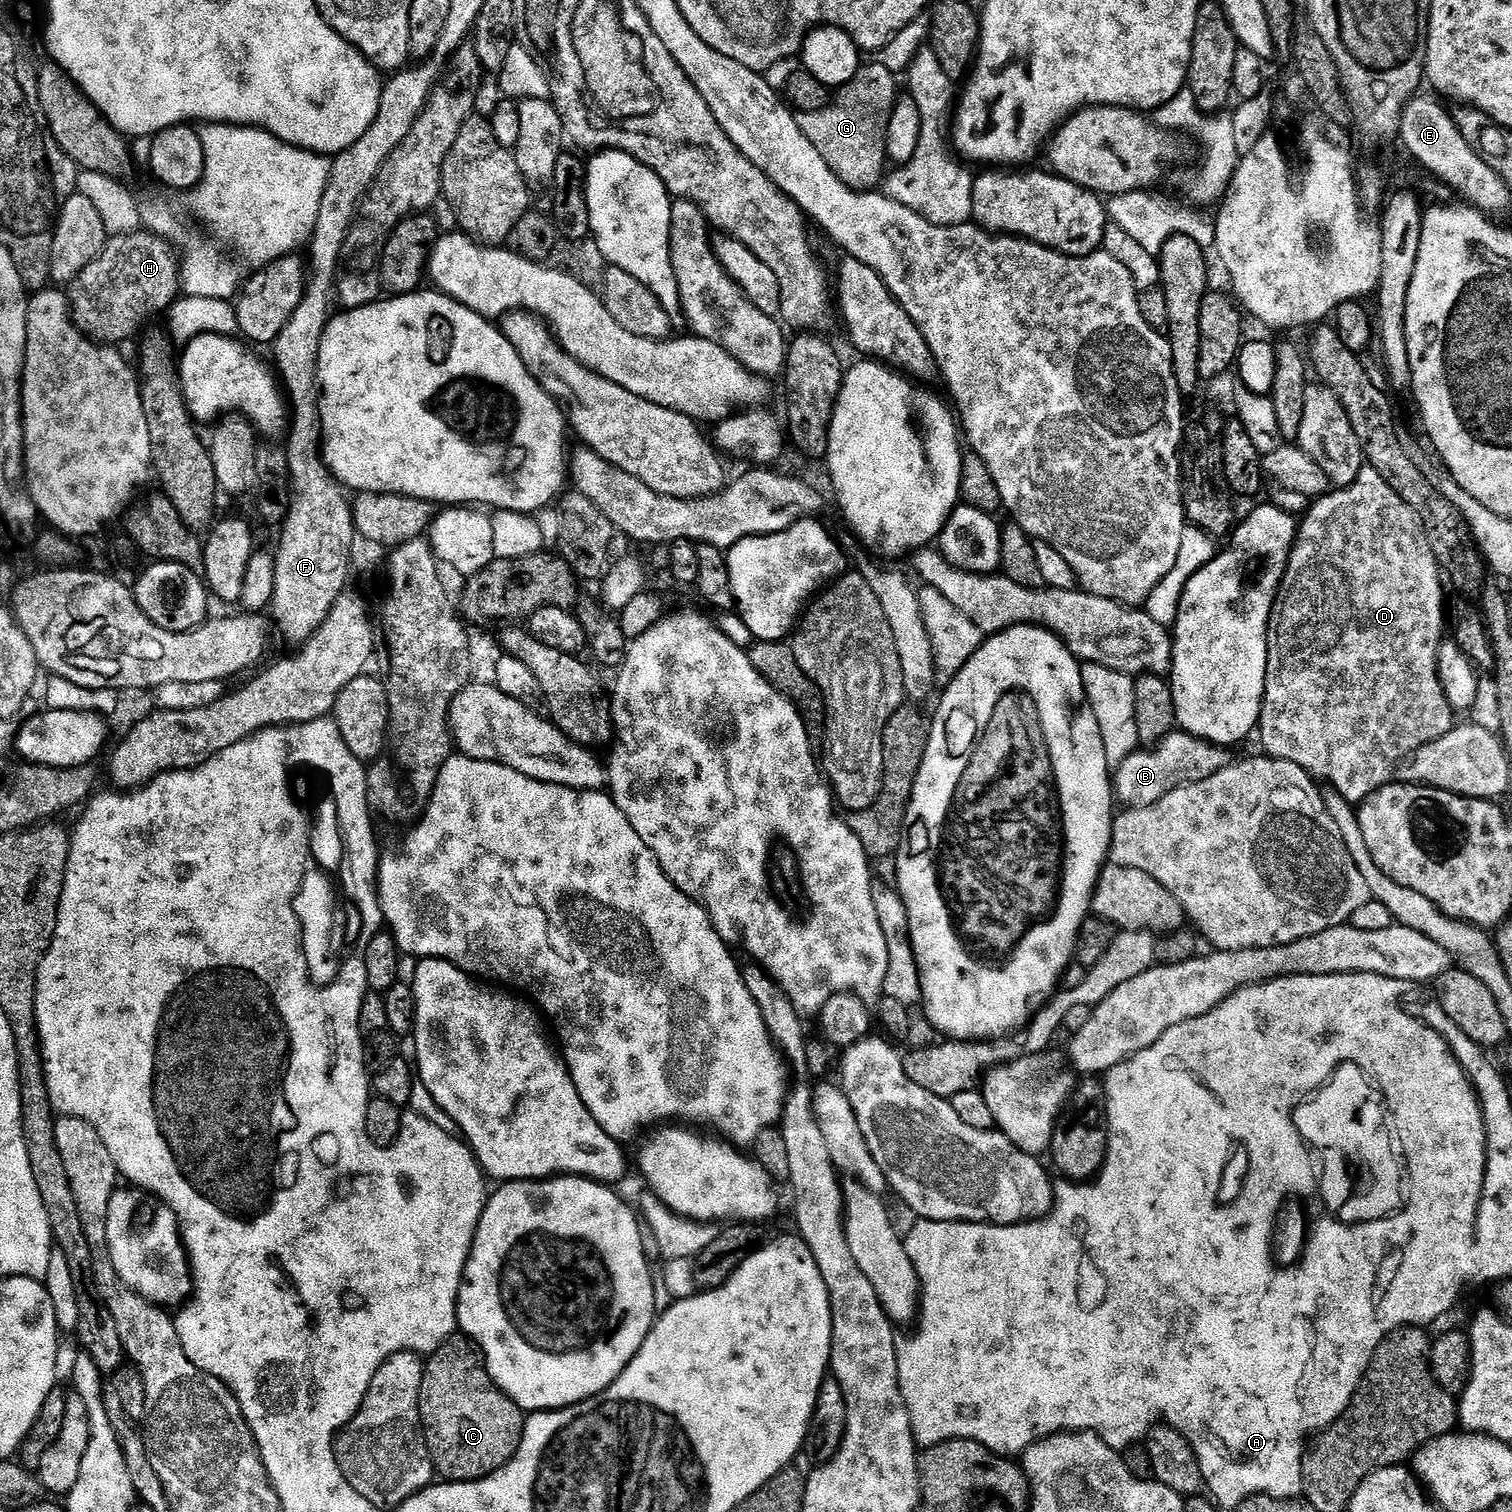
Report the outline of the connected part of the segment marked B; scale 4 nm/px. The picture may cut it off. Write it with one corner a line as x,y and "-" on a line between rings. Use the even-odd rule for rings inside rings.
1174,730
1160,739
1159,744
1147,750
1135,750
1119,764
1114,772
1114,796
1124,803
1125,809
1154,806
1158,798
1166,798
1170,790
1178,790
1187,784
1202,782
1230,763
1227,747
1212,744
1202,738
1194,738
1189,732

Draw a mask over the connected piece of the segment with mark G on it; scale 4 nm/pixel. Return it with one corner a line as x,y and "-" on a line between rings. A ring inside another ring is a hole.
866,64
850,82
837,89
827,107
809,113
808,140
832,174
851,191
873,191
883,181
887,126
897,97
896,82
889,68

